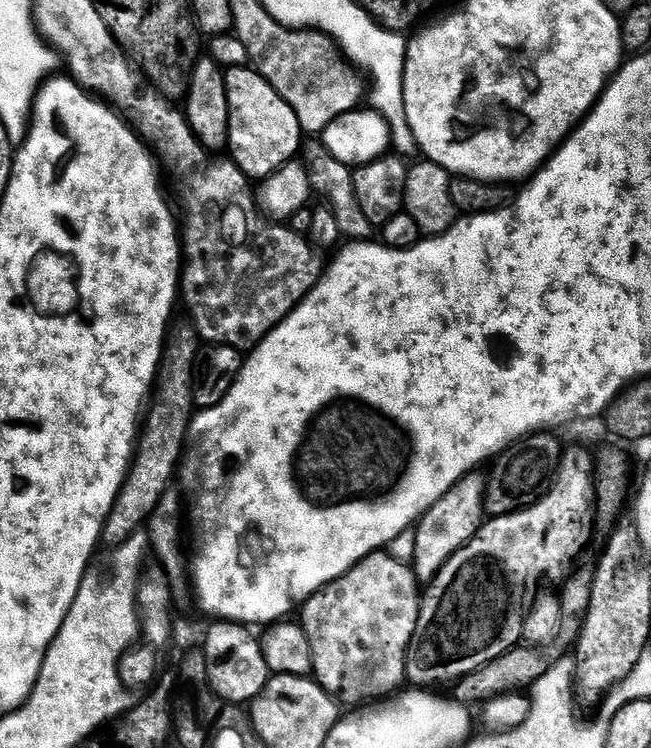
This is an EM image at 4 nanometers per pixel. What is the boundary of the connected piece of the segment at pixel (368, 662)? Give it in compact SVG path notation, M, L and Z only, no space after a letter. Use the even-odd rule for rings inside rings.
M381 550L371 552L346 574L324 588L319 588L313 596L303 601L302 623L306 638L310 638L314 679L341 705L364 706L369 702L383 701L401 687L400 683L405 683L404 667L408 647L412 644L412 635L416 632L416 623L420 617L421 597L418 588L416 592L416 582L417 577L407 563Z

